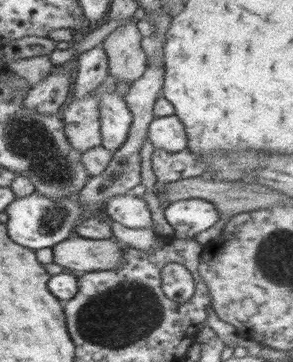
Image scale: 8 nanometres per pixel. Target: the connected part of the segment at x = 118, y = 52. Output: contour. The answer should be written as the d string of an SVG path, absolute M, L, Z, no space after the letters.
M136 21L116 28L101 45L109 60L109 74L123 82L134 82L146 70L148 60L142 49L143 36Z

